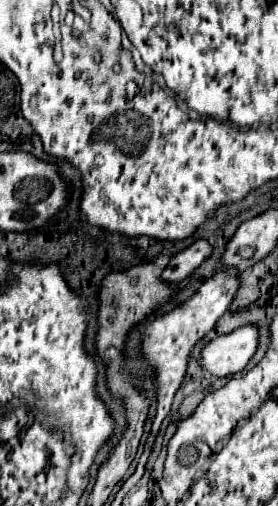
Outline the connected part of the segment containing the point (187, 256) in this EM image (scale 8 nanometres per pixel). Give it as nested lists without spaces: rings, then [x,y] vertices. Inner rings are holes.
[[[195,240],[189,248],[185,248],[183,252],[175,254],[169,260],[161,278],[167,284],[177,284],[177,282],[185,280],[209,254],[211,254],[211,244],[207,240]]]

